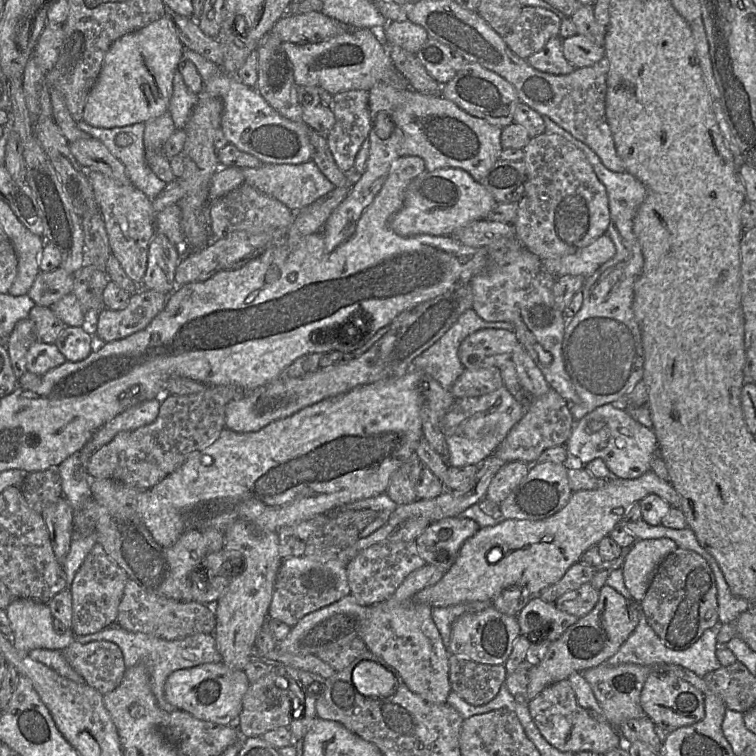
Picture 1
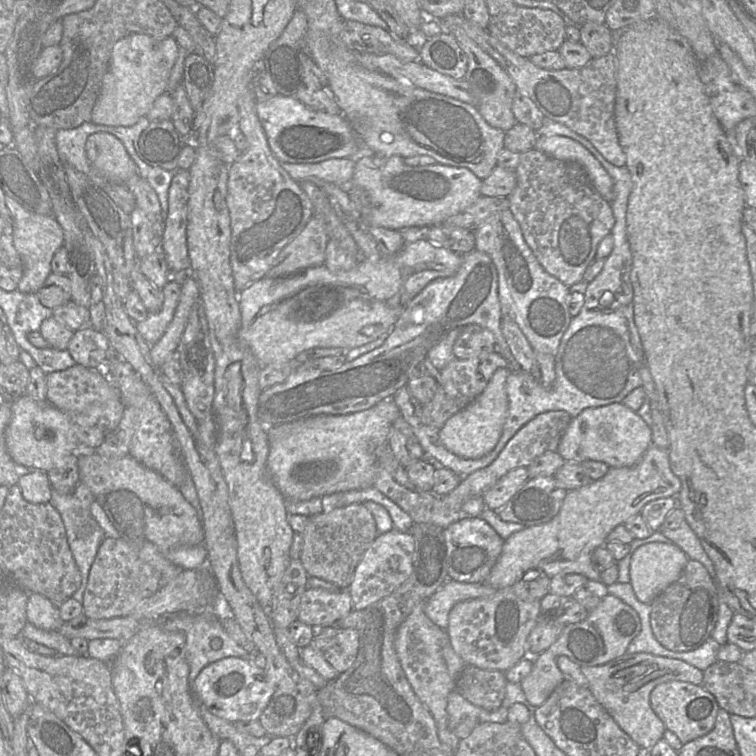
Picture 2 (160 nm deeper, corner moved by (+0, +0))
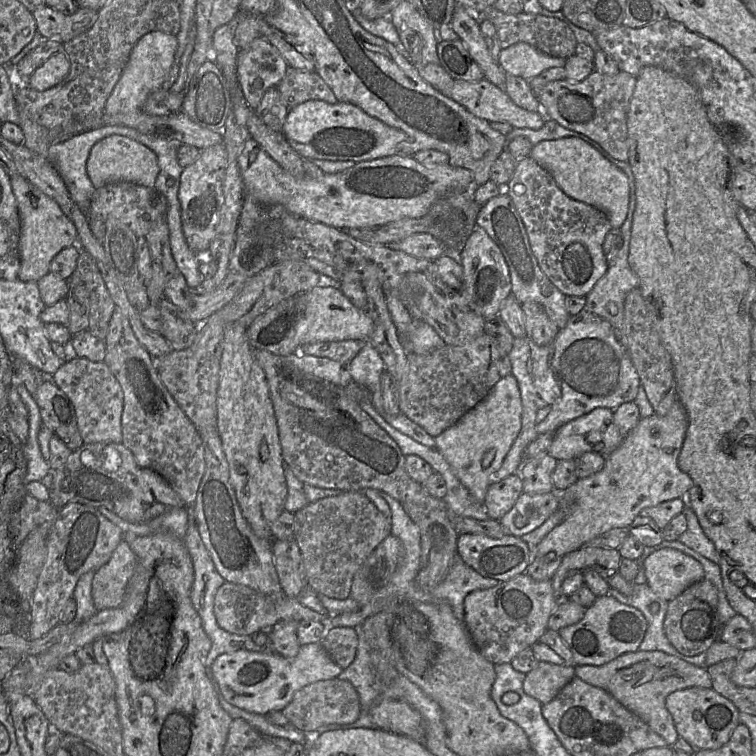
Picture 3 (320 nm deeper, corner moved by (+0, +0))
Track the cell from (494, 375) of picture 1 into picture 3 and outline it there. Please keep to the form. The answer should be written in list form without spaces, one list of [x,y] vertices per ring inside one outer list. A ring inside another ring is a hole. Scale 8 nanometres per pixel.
[[[485,333],[462,345],[445,344],[426,354],[408,353],[404,374],[398,382],[399,408],[402,414],[435,438],[480,403],[501,378],[510,374],[511,363],[508,354]]]

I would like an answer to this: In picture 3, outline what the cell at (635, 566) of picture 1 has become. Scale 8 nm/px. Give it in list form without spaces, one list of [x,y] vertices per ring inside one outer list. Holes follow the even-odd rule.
[[[673,548],[652,552],[642,568],[648,586],[666,601],[673,600],[705,576],[702,565],[696,559]]]

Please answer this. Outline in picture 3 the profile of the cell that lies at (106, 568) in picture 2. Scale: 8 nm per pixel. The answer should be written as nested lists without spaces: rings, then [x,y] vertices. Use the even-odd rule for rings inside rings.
[[[126,539],[118,544],[111,558],[95,571],[91,594],[98,611],[118,607],[137,566],[136,554]]]

